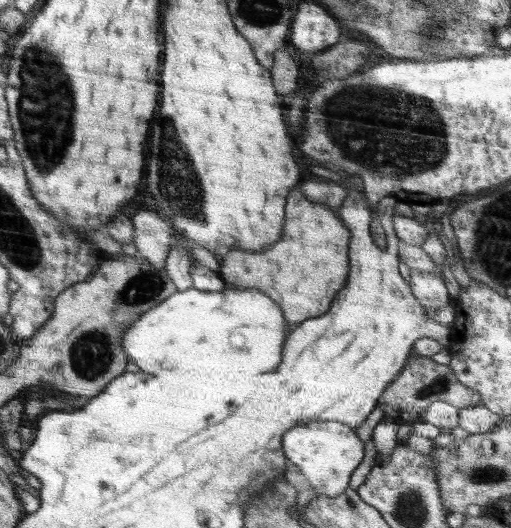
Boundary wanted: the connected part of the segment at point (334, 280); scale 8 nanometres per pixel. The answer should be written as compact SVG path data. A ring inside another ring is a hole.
M297 188L287 195L285 224L281 238L262 251L230 250L220 258L220 277L226 285L253 288L269 294L281 306L290 333L307 318L325 314L349 274L349 241L353 234L337 213L319 202L311 202Z

